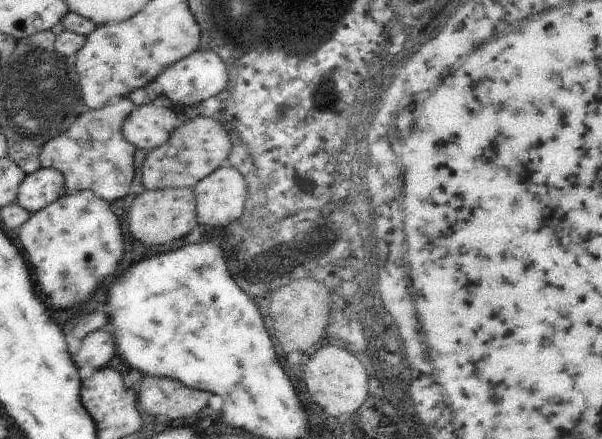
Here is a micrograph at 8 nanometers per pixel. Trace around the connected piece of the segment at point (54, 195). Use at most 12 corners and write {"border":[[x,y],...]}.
{"border":[[40,168],[16,201],[31,214],[66,195],[65,179]]}

